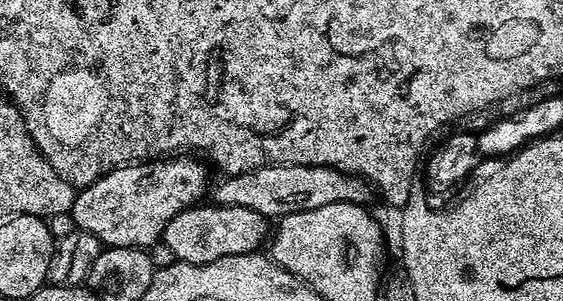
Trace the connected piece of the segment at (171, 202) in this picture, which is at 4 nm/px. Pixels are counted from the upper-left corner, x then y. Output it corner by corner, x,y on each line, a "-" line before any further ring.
176,154
171,158
157,159
155,163
133,162
125,164
122,168
115,168
113,172
107,172
93,184
88,184
77,191
70,213
70,219
76,223
73,225
81,232
94,234
94,238
98,238
101,245
110,248
151,249
152,245
163,237
170,218
174,218
179,212
184,212
190,207
199,205
205,199
203,196
206,196
210,188
209,165
203,159
200,159
201,161
196,159
200,158
192,154

